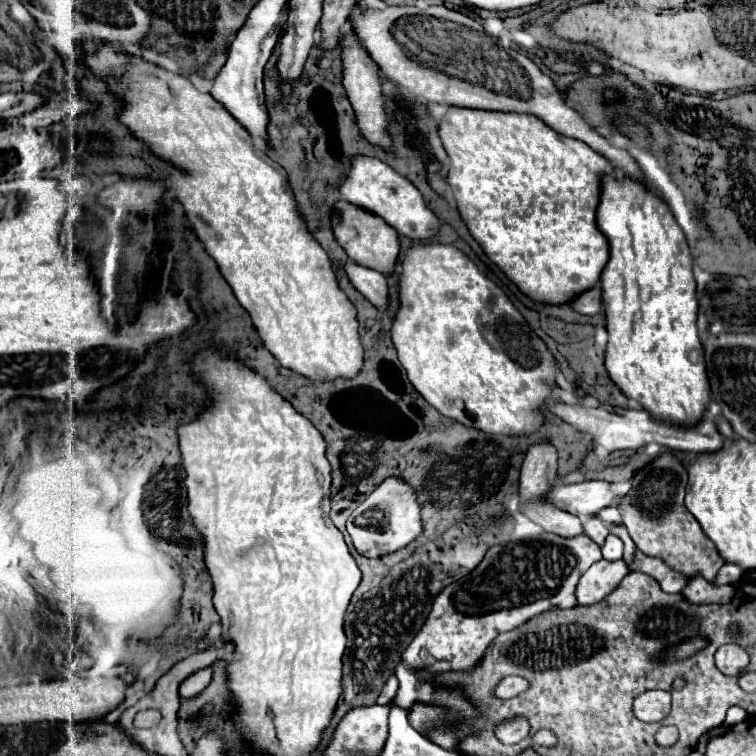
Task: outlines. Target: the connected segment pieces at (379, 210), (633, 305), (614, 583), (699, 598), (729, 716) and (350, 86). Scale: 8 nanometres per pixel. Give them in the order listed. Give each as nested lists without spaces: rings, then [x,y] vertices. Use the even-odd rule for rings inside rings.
[[[354,155],[350,157],[350,167],[346,171],[346,177],[338,185],[340,197],[370,211],[380,215],[388,225],[392,225],[400,235],[410,237],[414,241],[428,241],[434,237],[434,233],[440,227],[438,217],[426,207],[420,191],[412,187],[412,183],[398,175],[392,167],[382,163],[376,157],[366,157],[366,155]]]
[[[602,175],[600,187],[596,225],[602,235],[606,235],[610,245],[610,259],[600,275],[608,329],[606,369],[610,379],[628,397],[640,401],[644,409],[658,415],[658,419],[670,419],[678,425],[694,425],[702,419],[702,413],[710,403],[710,387],[704,367],[704,351],[696,329],[696,281],[686,235],[676,223],[662,195],[658,191],[650,191],[650,187],[646,187],[642,181]]]
[[[623,559],[618,561],[598,561],[594,563],[580,579],[576,587],[578,605],[594,605],[600,599],[606,599],[626,577],[628,569]]]
[[[694,575],[688,579],[684,591],[680,593],[690,603],[730,603],[734,597],[732,585],[716,585],[706,581],[702,575]]]
[[[730,707],[728,713],[726,713],[726,721],[724,721],[724,725],[726,725],[726,727],[732,727],[732,725],[740,723],[742,719],[746,719],[746,717],[748,717],[748,713],[746,713],[742,707]]]
[[[346,23],[342,29],[342,87],[346,91],[346,97],[356,113],[356,125],[362,133],[362,137],[376,145],[376,147],[386,147],[386,151],[392,147],[392,137],[390,137],[390,121],[386,117],[386,107],[384,107],[384,97],[382,97],[382,77],[380,77],[380,67],[372,61],[368,51],[364,49],[362,41],[354,33],[352,25]]]

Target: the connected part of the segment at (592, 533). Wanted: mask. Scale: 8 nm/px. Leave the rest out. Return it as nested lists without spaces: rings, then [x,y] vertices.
[[[590,517],[588,521],[584,521],[584,533],[586,533],[594,543],[602,545],[604,539],[606,539],[606,535],[608,535],[608,529],[606,529],[606,525],[604,525],[600,519]]]

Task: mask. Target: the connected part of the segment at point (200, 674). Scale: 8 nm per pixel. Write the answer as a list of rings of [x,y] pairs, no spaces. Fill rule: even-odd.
[[[204,667],[202,671],[196,671],[196,673],[188,675],[180,685],[180,697],[186,699],[186,697],[198,695],[202,689],[208,687],[210,679],[212,679],[212,669],[210,667]]]

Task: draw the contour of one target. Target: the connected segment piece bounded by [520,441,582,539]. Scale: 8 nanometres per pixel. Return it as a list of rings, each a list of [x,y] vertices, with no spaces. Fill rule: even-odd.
[[[542,441],[542,443],[534,443],[534,445],[528,447],[524,463],[522,463],[522,473],[520,473],[520,513],[524,513],[530,521],[538,523],[546,533],[570,539],[570,537],[576,537],[576,535],[582,533],[580,519],[576,515],[566,513],[566,511],[554,509],[554,505],[544,501],[548,487],[552,485],[552,481],[558,475],[556,471],[558,471],[558,463],[556,463],[554,445],[550,445],[548,441]]]

